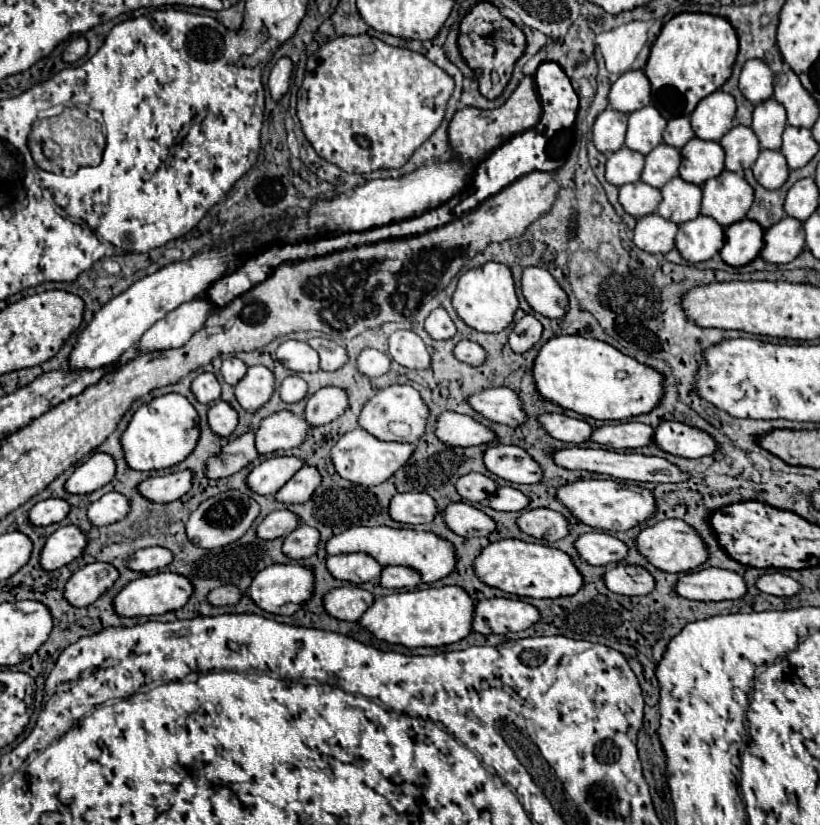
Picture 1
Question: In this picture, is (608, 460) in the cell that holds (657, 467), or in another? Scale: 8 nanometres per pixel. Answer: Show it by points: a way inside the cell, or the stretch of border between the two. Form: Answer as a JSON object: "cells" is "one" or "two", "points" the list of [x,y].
{"cells":"one","points":[[633,466]]}

